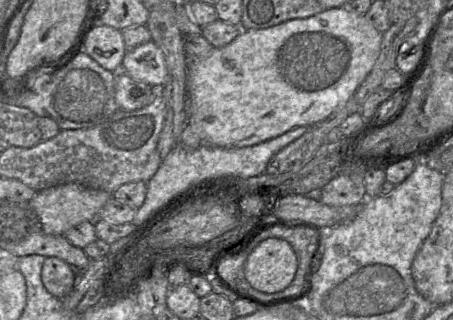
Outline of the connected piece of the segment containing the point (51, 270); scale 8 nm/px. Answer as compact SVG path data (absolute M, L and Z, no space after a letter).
M46 257L41 279L46 290L57 298L63 298L74 287L77 271L57 257Z

